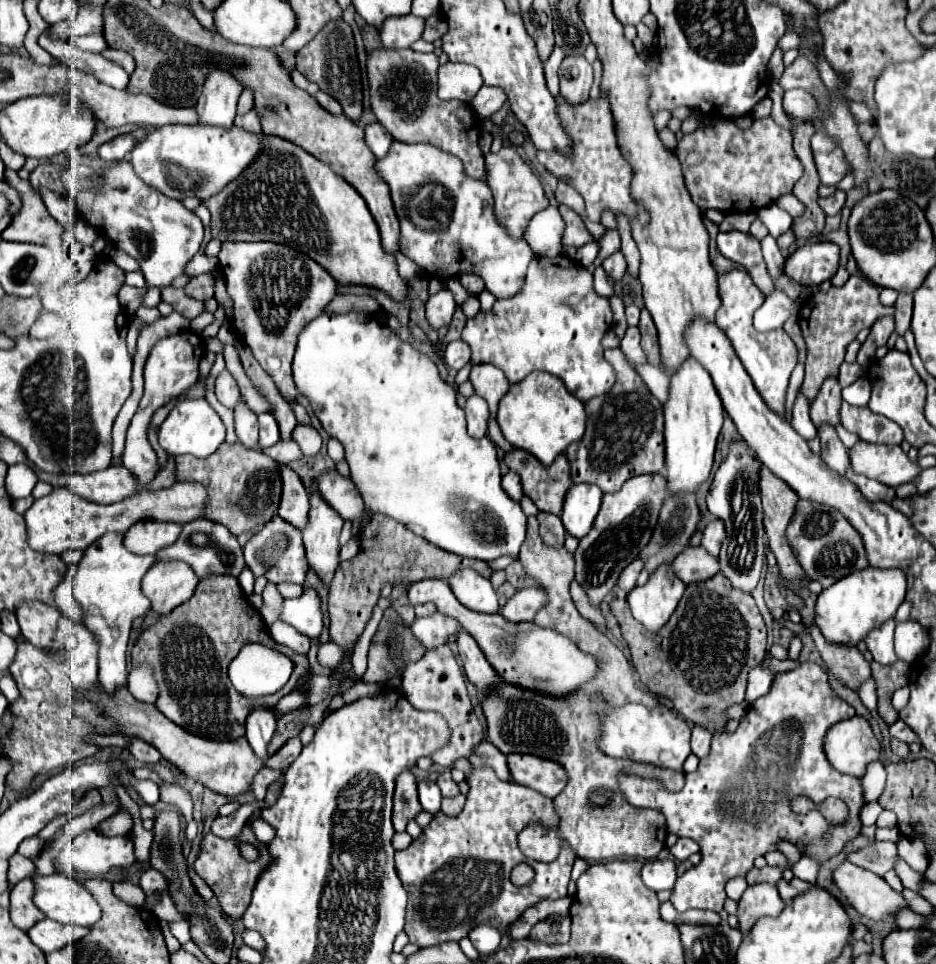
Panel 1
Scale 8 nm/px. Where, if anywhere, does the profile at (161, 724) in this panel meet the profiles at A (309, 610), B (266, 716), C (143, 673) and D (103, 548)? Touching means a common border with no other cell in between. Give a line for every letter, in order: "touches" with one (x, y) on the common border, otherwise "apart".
A: apart
B: touches (253, 750)
C: touches (136, 698)
D: touches (116, 690)

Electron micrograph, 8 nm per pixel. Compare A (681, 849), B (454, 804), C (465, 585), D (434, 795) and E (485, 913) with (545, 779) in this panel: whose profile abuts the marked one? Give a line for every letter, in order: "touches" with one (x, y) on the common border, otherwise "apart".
A: apart
B: apart
C: apart
D: apart
E: touches (534, 789)

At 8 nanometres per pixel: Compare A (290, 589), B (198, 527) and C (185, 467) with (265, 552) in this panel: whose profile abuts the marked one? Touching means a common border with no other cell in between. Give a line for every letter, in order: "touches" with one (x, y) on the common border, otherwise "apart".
A: touches (290, 582)
B: touches (244, 557)
C: touches (266, 522)

